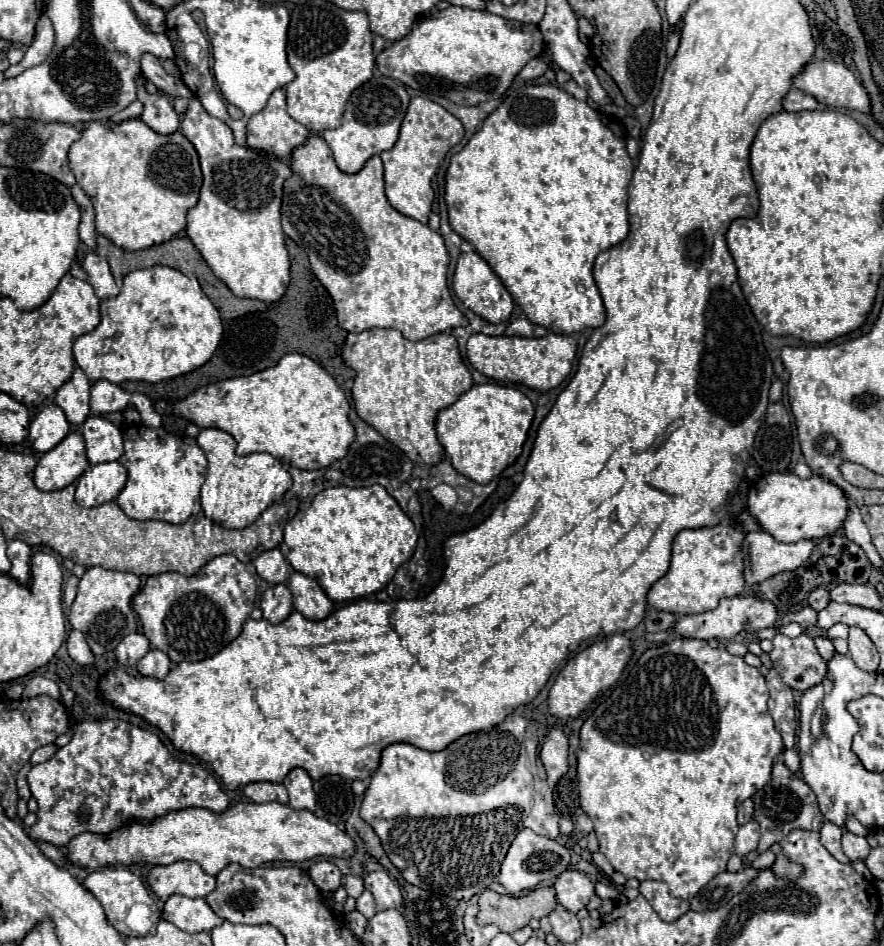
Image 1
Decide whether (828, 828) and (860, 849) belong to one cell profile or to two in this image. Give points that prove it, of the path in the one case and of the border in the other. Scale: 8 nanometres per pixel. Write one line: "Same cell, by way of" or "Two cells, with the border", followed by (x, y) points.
Two cells, with the border (845, 830), (841, 838), (841, 844), (845, 856), (847, 856), (847, 858), (849, 858), (851, 862)

